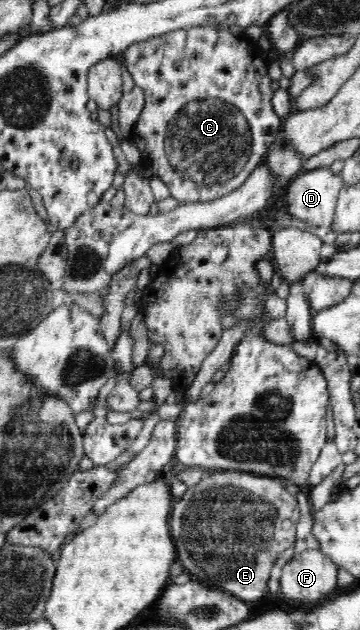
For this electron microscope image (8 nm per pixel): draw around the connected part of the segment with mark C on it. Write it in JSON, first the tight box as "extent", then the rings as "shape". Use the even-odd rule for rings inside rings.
{"extent":[119,25,284,202],"shape":[[[201,25],[200,27],[192,27],[190,29],[180,29],[160,36],[150,37],[148,40],[136,41],[129,46],[119,59],[122,59],[124,66],[128,69],[134,85],[140,86],[145,94],[145,103],[133,126],[129,139],[134,141],[138,147],[141,156],[141,164],[143,168],[149,168],[162,183],[166,183],[172,198],[180,202],[206,202],[219,199],[222,195],[228,195],[235,191],[248,178],[248,175],[260,166],[266,160],[269,152],[274,148],[278,138],[283,130],[284,120],[278,117],[272,109],[272,95],[274,91],[270,87],[272,80],[268,74],[270,64],[266,62],[264,54],[259,42],[238,42],[236,36],[230,34],[229,28],[217,28],[211,25]]]}

